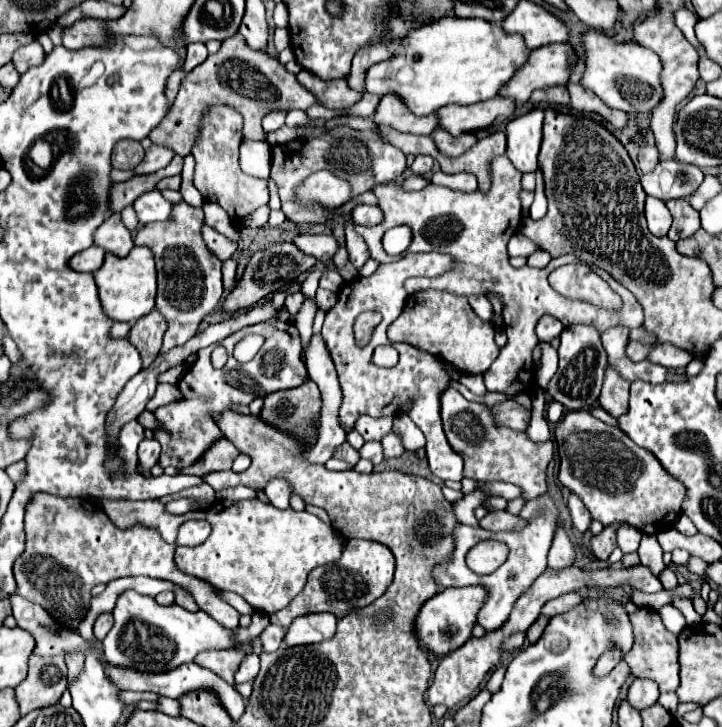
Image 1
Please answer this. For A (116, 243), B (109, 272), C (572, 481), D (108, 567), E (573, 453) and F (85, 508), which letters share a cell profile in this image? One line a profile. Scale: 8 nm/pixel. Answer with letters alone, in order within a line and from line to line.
A
B
C E
D F

